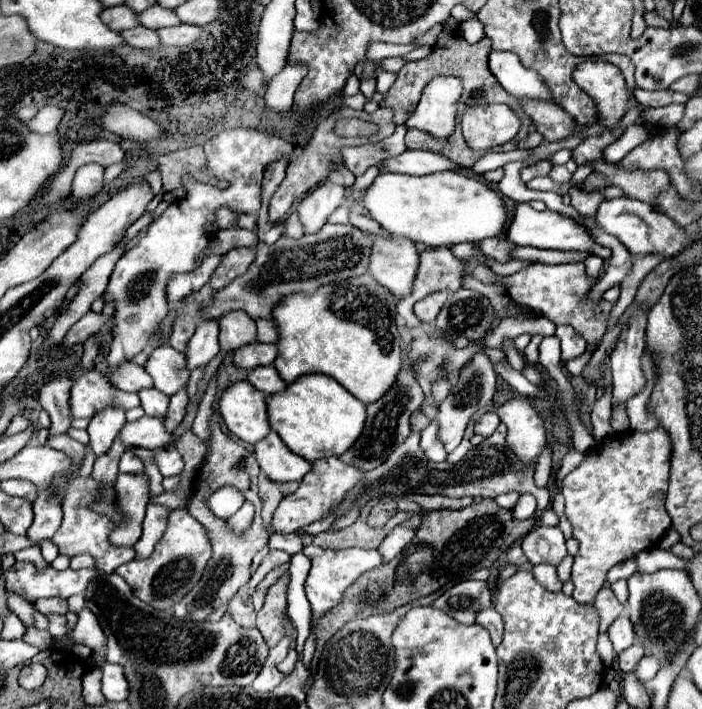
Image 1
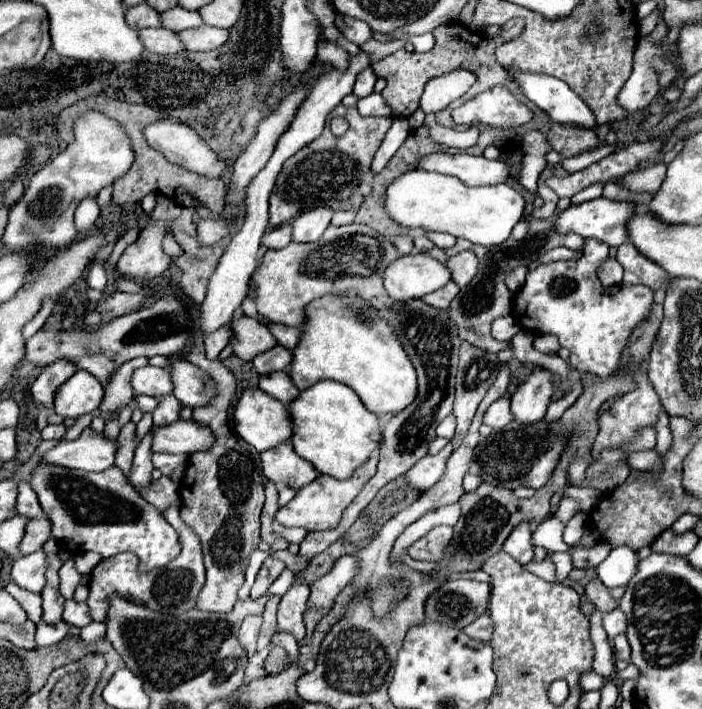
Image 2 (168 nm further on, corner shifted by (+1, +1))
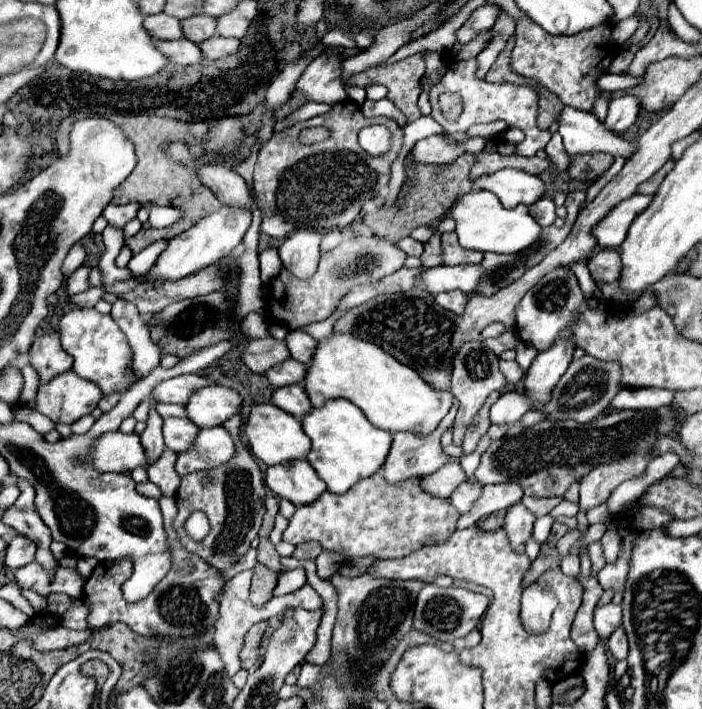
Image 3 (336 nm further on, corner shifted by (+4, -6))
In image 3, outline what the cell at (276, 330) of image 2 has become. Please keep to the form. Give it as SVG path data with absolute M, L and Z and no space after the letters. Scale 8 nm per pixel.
M289 331L285 337L285 343L287 343L287 349L293 359L297 359L301 363L309 363L311 351L315 349L317 341L305 331Z

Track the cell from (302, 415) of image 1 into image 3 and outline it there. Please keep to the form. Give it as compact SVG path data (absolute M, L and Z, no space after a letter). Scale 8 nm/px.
M329 399L323 407L313 407L301 419L301 425L311 439L307 461L319 479L325 481L327 491L331 493L345 493L359 479L373 475L383 465L383 459L391 447L391 433L373 427L367 417L347 399Z

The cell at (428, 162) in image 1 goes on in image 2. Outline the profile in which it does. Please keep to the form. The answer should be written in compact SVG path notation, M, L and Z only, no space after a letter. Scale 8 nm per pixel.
M430 154L418 162L418 168L438 174L448 174L460 178L468 186L486 186L486 184L504 184L512 178L508 164L500 160L486 160L484 156L470 154Z

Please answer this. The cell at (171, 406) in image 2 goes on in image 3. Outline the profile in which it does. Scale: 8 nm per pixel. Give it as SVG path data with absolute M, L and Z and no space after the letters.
M165 417L163 419L163 437L165 437L165 445L175 451L175 453L181 453L185 451L195 435L197 435L199 427L195 427L189 419L185 417Z

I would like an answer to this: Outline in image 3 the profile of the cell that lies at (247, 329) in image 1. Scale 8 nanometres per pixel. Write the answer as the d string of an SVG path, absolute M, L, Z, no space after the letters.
M263 337L247 341L241 359L253 373L265 373L269 367L281 363L287 357L289 351L283 341L277 341L273 337Z

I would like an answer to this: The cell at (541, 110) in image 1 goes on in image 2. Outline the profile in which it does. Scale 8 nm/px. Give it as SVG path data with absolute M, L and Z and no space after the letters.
M552 124L548 132L548 144L562 158L572 158L582 152L596 150L600 146L596 132L578 126L564 126L564 124Z

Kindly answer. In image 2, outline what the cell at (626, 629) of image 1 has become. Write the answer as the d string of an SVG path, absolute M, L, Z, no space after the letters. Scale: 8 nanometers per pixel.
M614 608L612 612L604 614L604 630L610 640L614 640L614 636L626 632L626 616L620 608Z

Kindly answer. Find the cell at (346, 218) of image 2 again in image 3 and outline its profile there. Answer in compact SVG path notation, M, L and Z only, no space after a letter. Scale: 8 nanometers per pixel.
M331 229L323 233L323 241L321 241L321 251L327 249L335 249L341 243L341 231L339 229Z

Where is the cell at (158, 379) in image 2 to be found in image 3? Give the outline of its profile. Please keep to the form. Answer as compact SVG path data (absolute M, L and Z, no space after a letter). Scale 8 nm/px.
M179 375L167 381L161 381L159 385L155 385L155 389L151 391L151 399L155 399L157 403L187 403L191 391L195 391L195 387L205 387L211 385L211 381L207 377L199 377L199 375Z

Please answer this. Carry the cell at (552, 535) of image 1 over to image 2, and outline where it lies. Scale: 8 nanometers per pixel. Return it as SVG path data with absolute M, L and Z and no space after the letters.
M550 516L536 526L536 530L532 534L532 542L534 542L534 546L542 546L550 552L564 552L564 550L568 550L568 546L562 540L562 534L564 534L564 524L558 518Z

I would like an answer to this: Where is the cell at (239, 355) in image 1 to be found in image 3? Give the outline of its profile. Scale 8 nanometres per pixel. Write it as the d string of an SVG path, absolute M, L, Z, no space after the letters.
M293 357L285 359L283 363L271 367L265 377L269 379L269 383L273 387L285 387L285 385L293 385L293 383L301 383L303 375L307 373L307 365L295 361Z

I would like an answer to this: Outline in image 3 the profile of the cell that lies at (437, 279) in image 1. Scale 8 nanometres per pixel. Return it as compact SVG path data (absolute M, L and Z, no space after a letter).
M405 237L405 239L397 241L397 245L399 245L407 255L413 255L413 257L421 257L421 253L423 253L423 245L421 245L419 241L411 239L411 237Z

